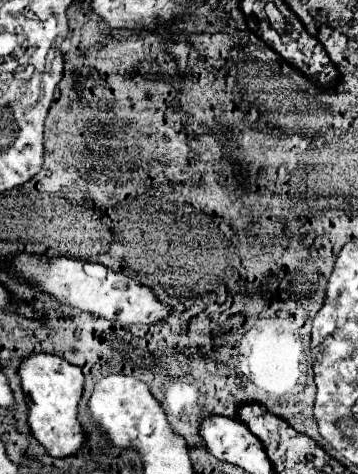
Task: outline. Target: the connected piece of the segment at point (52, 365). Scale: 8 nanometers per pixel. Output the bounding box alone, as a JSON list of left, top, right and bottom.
[21,354,87,458]

